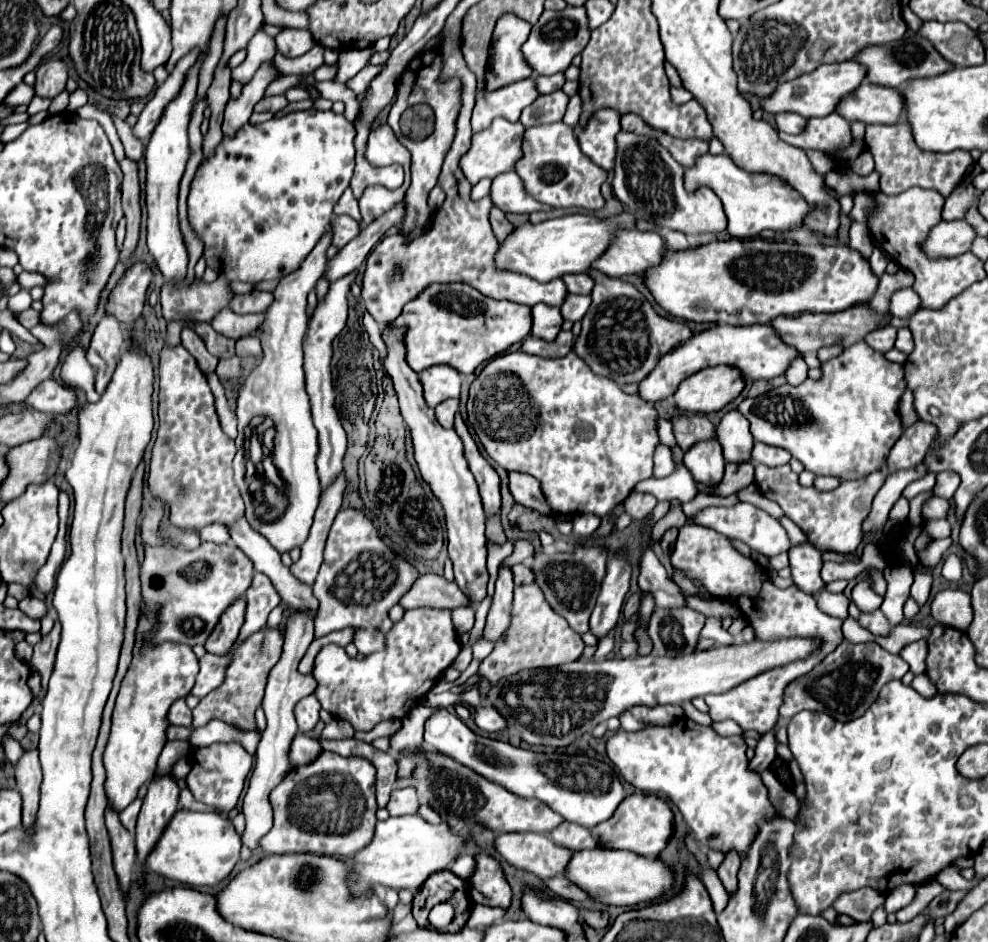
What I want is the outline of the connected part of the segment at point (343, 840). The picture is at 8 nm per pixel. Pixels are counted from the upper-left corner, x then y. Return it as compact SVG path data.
M322 751L312 763L290 771L270 793L274 827L260 839L266 855L344 855L352 857L372 841L376 825L376 769L368 759Z

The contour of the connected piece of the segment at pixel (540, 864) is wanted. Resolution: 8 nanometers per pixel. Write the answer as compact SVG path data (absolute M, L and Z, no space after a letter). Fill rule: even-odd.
M532 831L500 833L494 837L494 847L512 867L534 873L540 879L562 875L564 863L572 857L570 851L564 851L564 847L552 843L546 835Z

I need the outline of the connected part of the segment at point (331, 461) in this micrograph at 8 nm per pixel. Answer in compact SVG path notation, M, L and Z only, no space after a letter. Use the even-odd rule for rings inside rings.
M352 271L344 275L342 279L336 279L330 283L330 289L324 299L320 299L314 317L308 325L308 333L304 337L304 373L306 373L306 393L310 397L310 407L312 407L312 419L318 429L318 441L320 441L320 453L318 453L318 475L322 489L332 483L336 477L336 471L342 469L342 457L346 453L346 433L340 425L334 401L336 401L336 391L332 385L332 371L330 371L330 361L332 361L332 341L334 337L344 329L346 319L348 319L348 295L350 295L350 285L356 281L358 271Z

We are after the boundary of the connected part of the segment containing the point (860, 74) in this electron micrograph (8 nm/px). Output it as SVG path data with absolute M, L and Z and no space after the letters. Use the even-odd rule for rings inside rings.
M844 61L844 63L832 63L832 65L820 65L818 69L814 69L812 73L800 75L792 81L780 83L780 87L774 89L772 95L766 95L760 99L762 111L770 113L770 115L778 115L778 113L798 113L806 119L812 117L826 117L832 111L832 107L836 107L836 103L848 95L848 91L854 91L862 81L866 79L866 71L862 65L854 63L854 61Z

